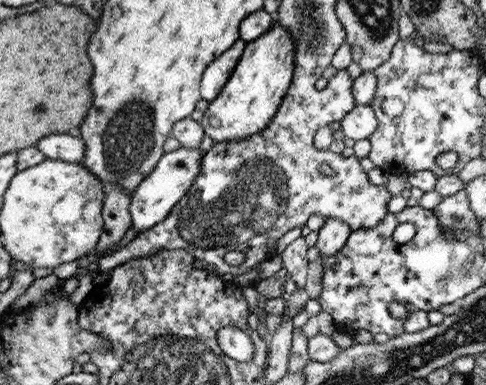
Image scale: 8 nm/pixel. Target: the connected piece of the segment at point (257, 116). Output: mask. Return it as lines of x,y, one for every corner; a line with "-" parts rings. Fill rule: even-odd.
276,22
267,32
246,43
221,92
202,112
200,127
213,143
239,142
261,132
273,118
288,89
294,63
294,42

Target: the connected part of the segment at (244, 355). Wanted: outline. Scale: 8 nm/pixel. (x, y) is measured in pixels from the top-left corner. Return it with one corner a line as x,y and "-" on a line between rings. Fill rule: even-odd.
234,326
220,328
216,332
216,341
220,351
231,360
247,362
254,355
254,344
240,328

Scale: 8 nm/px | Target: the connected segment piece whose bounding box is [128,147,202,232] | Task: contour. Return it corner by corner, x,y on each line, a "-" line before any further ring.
177,148
160,157
151,173
147,174
131,193
128,214
130,215
130,228
136,232
149,230
161,223
172,212
173,206
185,195
189,186
193,184
199,173
201,150
193,148

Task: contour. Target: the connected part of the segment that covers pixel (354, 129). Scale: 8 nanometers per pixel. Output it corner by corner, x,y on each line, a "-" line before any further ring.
354,105
339,121
343,138
353,141
366,139
376,129
376,116
370,105

